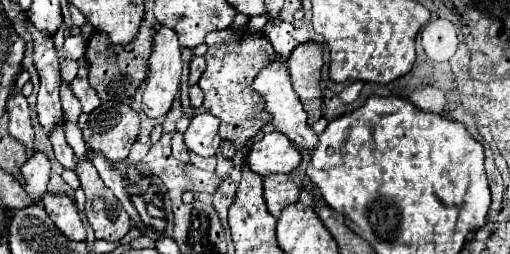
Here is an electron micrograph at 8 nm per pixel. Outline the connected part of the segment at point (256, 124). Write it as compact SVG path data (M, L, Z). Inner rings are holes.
M222 29L212 31L206 37L206 71L202 73L198 85L204 91L204 109L212 115L216 115L220 123L220 137L234 143L238 151L246 147L250 139L258 135L258 131L264 127L266 121L270 121L270 113L266 109L264 99L260 93L252 89L254 77L270 63L274 47L264 37L264 33L252 35L248 29Z

